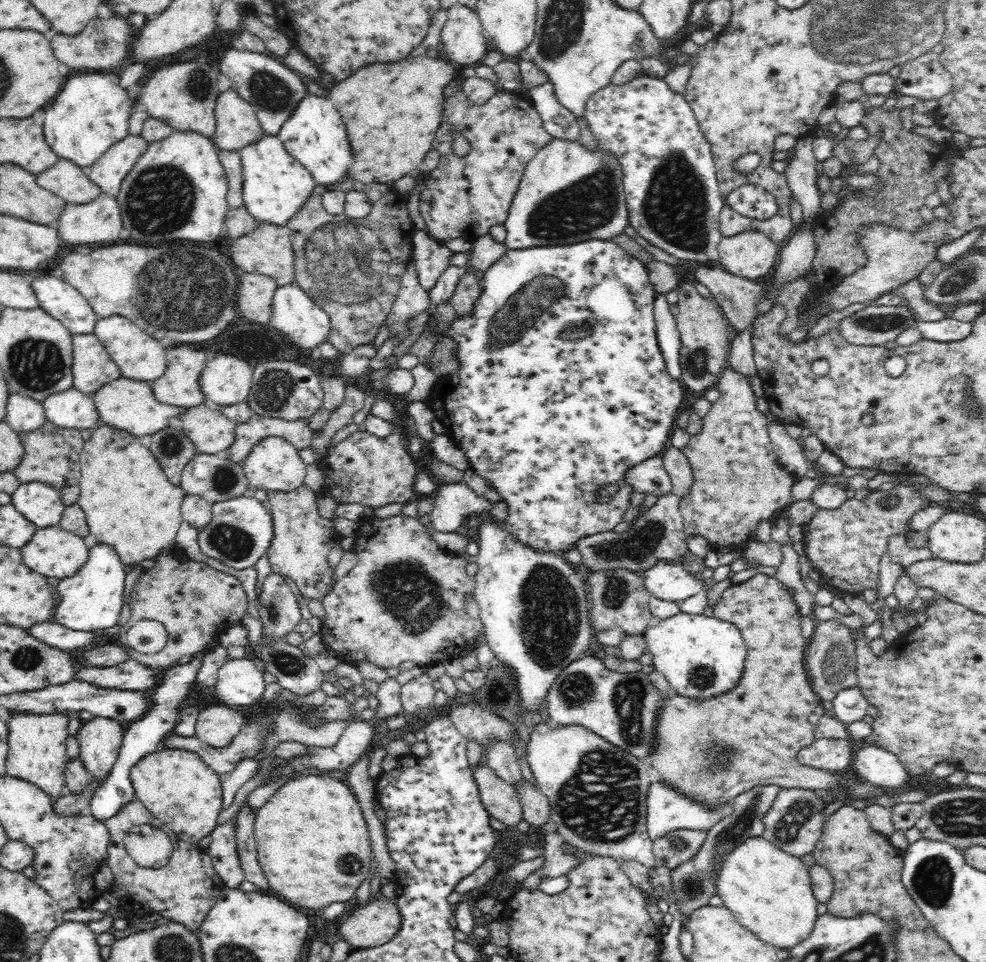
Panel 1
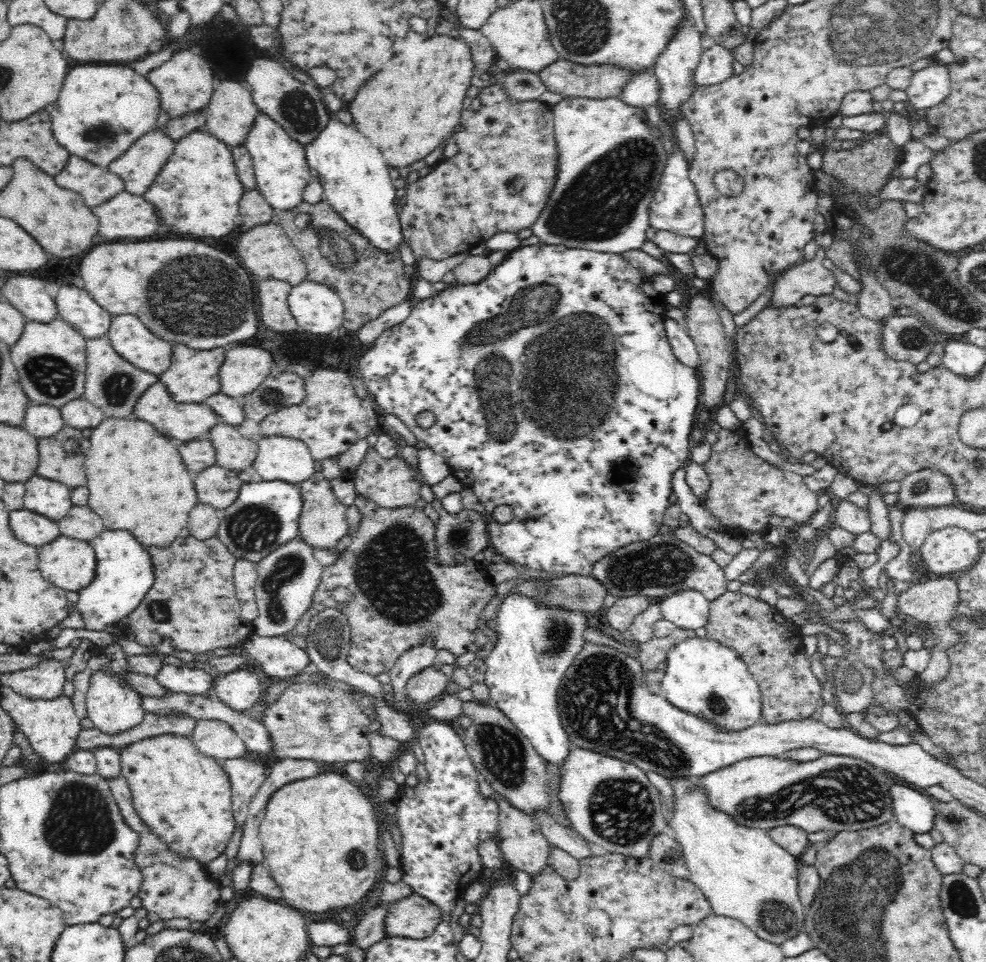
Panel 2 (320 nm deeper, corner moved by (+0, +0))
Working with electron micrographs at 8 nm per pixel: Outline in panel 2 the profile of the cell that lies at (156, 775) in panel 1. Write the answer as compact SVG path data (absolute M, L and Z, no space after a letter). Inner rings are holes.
M163 734L134 742L119 752L121 775L131 790L139 818L182 859L196 859L202 867L216 860L228 846L236 821L232 813L231 784L219 760L202 754L191 736Z

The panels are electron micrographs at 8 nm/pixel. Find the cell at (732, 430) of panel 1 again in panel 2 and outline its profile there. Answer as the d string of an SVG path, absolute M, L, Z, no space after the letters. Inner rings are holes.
M742 427L734 431L722 428L717 437L716 444L711 446L711 456L703 465L710 479L710 488L701 503L726 530L735 535L745 532L762 534L770 527L771 515L807 524L818 512L820 492L810 490L801 475L782 471L756 456Z

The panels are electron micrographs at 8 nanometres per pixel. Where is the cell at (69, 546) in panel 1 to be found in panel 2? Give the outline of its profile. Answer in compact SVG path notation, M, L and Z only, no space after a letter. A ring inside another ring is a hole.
M58 536L46 546L38 547L38 568L44 580L55 584L65 591L79 592L88 586L96 576L96 555L92 545L88 541L71 539L66 536Z

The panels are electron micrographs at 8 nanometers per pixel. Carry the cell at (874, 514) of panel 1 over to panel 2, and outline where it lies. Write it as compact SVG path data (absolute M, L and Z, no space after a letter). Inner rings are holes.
M922 469L904 477L897 493L897 506L902 510L910 507L949 507L957 499L950 476L934 469Z

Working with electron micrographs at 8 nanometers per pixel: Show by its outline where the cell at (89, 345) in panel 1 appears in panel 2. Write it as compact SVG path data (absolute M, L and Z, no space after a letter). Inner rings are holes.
M108 337L85 339L86 374L83 398L102 410L106 418L127 419L134 416L138 400L152 385L159 381L159 375L136 368L120 356Z

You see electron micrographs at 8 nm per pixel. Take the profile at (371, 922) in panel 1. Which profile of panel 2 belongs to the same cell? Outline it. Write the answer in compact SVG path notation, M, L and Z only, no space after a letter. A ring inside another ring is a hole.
M413 893L388 906L385 928L387 937L429 938L442 920L442 911L432 902Z

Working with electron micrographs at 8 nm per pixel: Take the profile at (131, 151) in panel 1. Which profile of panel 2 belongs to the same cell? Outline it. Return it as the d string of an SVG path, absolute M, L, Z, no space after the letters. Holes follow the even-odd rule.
M156 127L136 140L122 156L110 162L107 169L124 180L126 192L146 194L172 156L174 146L174 140L164 131L164 127Z

